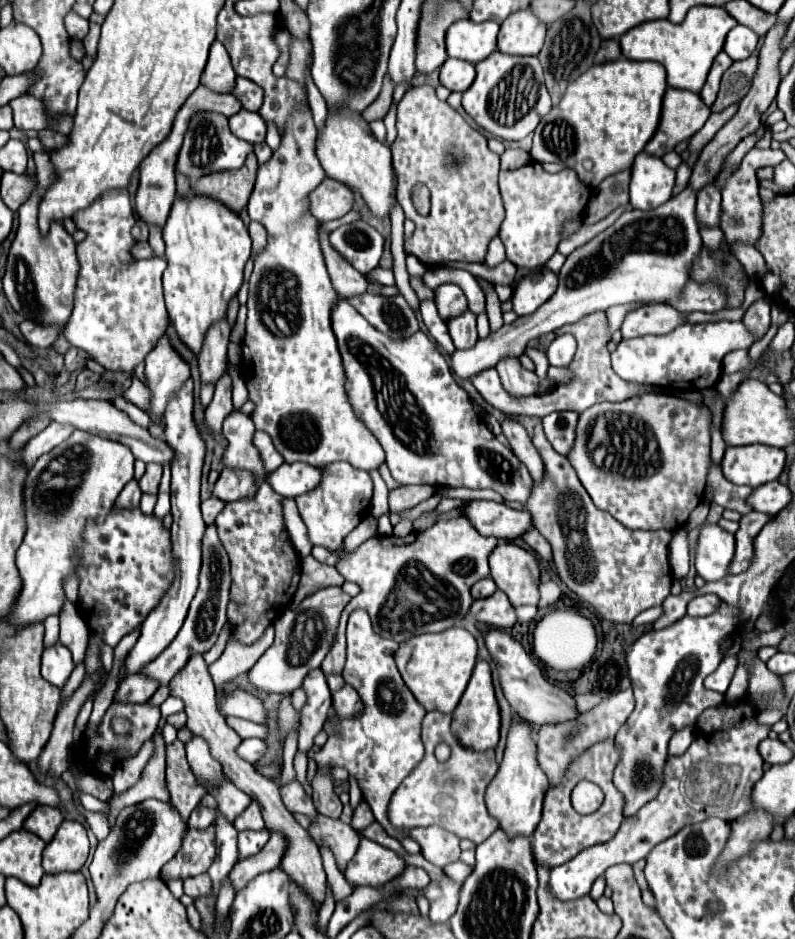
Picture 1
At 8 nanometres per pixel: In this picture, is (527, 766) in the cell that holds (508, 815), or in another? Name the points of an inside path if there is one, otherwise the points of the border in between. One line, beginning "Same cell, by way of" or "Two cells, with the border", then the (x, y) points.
Same cell, by way of (526, 791)

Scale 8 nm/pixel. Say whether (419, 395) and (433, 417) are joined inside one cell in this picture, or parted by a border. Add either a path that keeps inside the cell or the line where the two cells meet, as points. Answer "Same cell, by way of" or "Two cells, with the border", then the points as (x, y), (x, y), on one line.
Same cell, by way of (428, 405)

